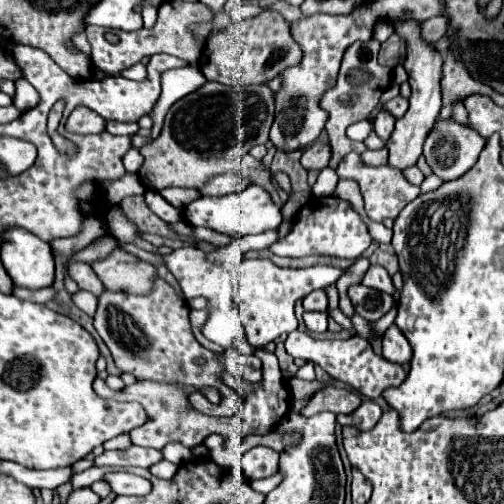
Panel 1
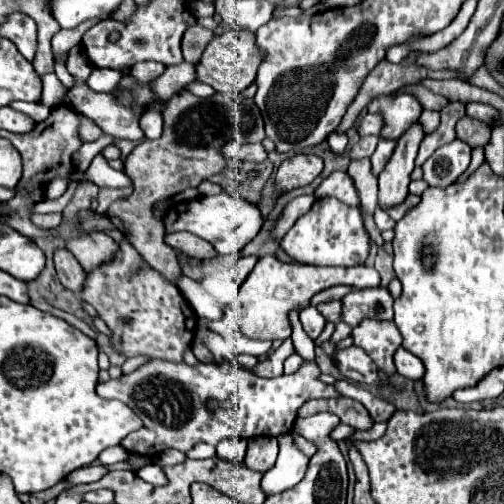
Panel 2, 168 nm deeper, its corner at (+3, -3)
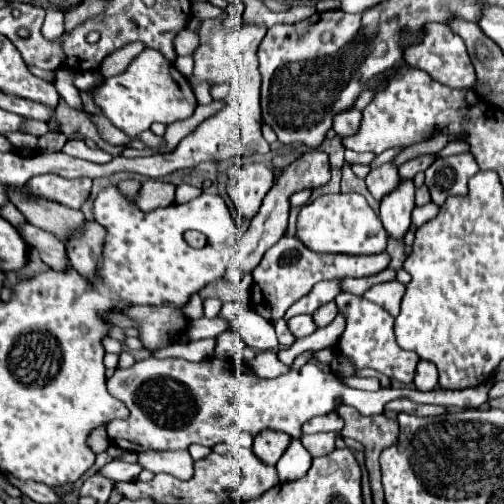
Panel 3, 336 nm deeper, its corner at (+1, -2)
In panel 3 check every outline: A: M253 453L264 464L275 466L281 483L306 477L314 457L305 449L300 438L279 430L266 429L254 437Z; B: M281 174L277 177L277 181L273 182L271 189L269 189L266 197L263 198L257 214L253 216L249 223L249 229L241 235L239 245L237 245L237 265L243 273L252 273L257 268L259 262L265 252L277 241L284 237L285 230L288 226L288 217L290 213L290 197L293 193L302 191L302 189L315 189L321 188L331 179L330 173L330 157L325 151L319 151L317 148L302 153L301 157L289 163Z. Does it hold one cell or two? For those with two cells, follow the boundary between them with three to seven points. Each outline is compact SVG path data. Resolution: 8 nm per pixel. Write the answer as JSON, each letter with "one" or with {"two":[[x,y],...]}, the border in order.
{"A":{"two":[[291,437],[283,451],[275,465]]},"B":"one"}

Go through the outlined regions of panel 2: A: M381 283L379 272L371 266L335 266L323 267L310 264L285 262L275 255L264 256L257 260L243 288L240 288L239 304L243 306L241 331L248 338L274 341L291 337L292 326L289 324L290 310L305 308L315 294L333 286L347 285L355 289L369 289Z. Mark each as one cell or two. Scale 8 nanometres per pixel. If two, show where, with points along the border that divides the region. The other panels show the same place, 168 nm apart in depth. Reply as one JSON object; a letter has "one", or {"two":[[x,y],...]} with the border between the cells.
{"A":"one"}

